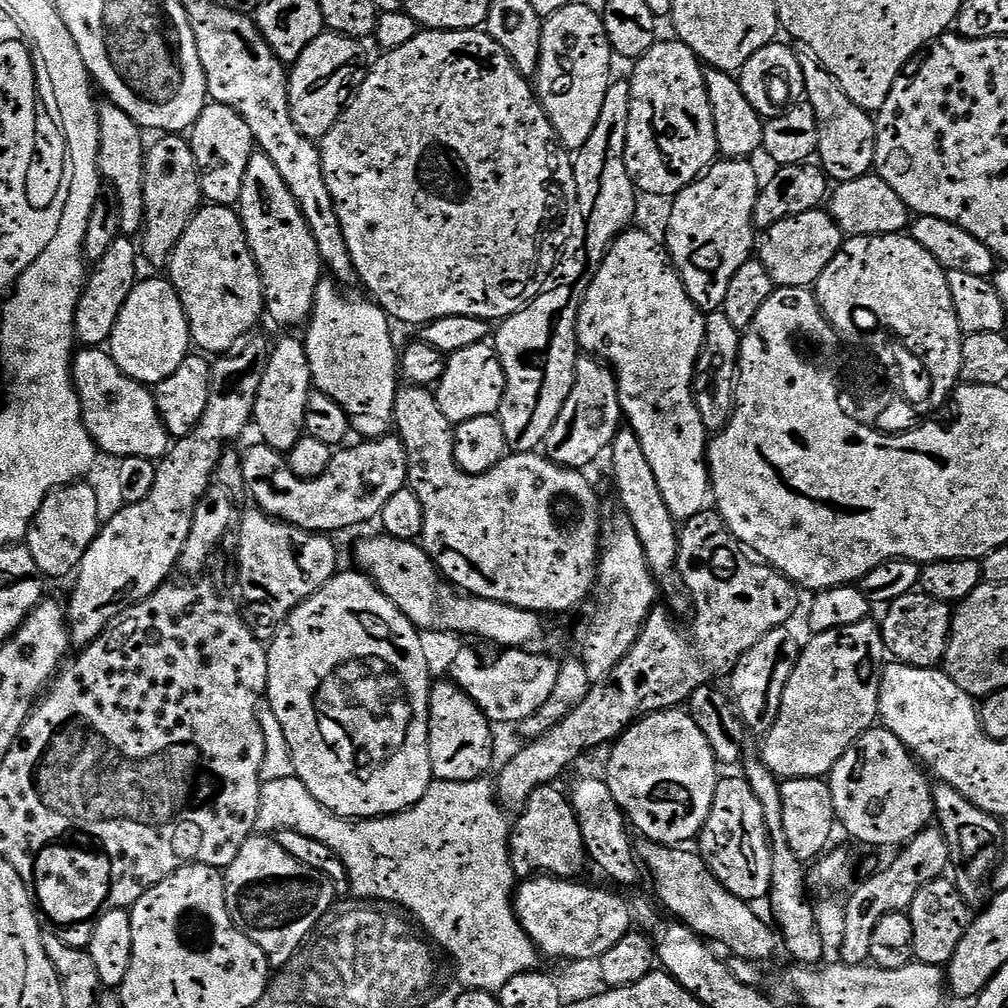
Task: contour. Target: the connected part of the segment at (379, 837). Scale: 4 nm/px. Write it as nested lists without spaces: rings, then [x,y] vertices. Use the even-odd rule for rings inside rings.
[[[288,774],[261,783],[256,827],[264,834],[277,830],[297,832],[330,846],[333,854],[344,863],[348,872],[347,887],[352,888],[353,894],[361,896],[364,902],[389,900],[392,904],[401,904],[405,913],[413,912],[424,923],[423,931],[452,955],[456,976],[464,983],[465,989],[499,993],[510,978],[533,971],[539,965],[536,963],[542,960],[541,953],[524,933],[516,916],[510,816],[500,807],[496,786],[491,779],[462,782],[433,779],[428,793],[413,808],[375,820],[351,821],[326,810],[296,775]]]

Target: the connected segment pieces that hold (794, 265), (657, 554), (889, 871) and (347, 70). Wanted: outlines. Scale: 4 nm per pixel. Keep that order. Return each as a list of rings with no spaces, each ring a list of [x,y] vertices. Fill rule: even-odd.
[[[817,210],[798,214],[778,222],[762,236],[762,259],[770,270],[770,278],[776,285],[786,288],[807,288],[815,285],[817,278],[830,266],[834,254],[844,245],[846,237],[827,211]]]
[[[624,426],[616,433],[612,439],[611,456],[612,476],[620,491],[620,504],[628,515],[627,523],[638,534],[653,578],[664,592],[679,589],[682,581],[676,570],[676,559],[680,549],[680,528],[670,514],[670,506],[666,506],[666,498],[662,498],[662,490],[658,490],[658,478],[654,478],[654,470],[650,470],[650,462],[646,462],[642,442],[638,442],[631,428]]]
[[[929,826],[919,832],[915,838],[899,849],[892,864],[885,866],[881,872],[873,874],[869,880],[855,885],[852,897],[844,908],[844,929],[840,932],[840,956],[843,963],[867,965],[870,960],[870,942],[874,938],[874,926],[891,912],[907,912],[914,902],[914,894],[922,890],[924,884],[941,879],[948,868],[950,849],[948,839],[939,827]],[[860,884],[860,885],[859,885]],[[856,892],[856,893],[855,893]]]
[[[325,30],[321,32],[306,50],[291,65],[288,72],[288,101],[292,111],[292,121],[304,136],[317,142],[338,122],[338,118],[348,107],[355,91],[364,81],[366,63],[364,64],[365,45],[351,36],[340,32]]]

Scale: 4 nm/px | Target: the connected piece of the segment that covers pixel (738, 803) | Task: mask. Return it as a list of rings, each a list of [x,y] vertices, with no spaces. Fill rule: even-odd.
[[[743,775],[728,776],[717,779],[714,802],[710,806],[710,814],[704,823],[704,830],[698,837],[698,852],[709,870],[716,876],[732,895],[740,900],[755,902],[769,895],[772,890],[772,837],[768,834],[766,818],[762,814],[762,802],[754,798],[754,790],[750,790],[750,782]]]

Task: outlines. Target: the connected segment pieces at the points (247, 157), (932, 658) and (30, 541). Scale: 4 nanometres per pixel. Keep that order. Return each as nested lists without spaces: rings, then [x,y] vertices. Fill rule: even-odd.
[[[209,102],[190,129],[190,143],[199,168],[203,195],[214,204],[235,205],[242,194],[242,182],[254,151],[252,131],[246,118],[230,106]]]
[[[919,590],[902,594],[892,604],[880,624],[887,655],[893,661],[915,668],[940,668],[948,655],[948,640],[952,636],[953,609],[946,602]]]
[[[84,482],[65,485],[52,492],[39,508],[39,514],[32,520],[24,539],[43,577],[71,577],[79,569],[86,550],[97,536],[101,522],[98,496]]]

